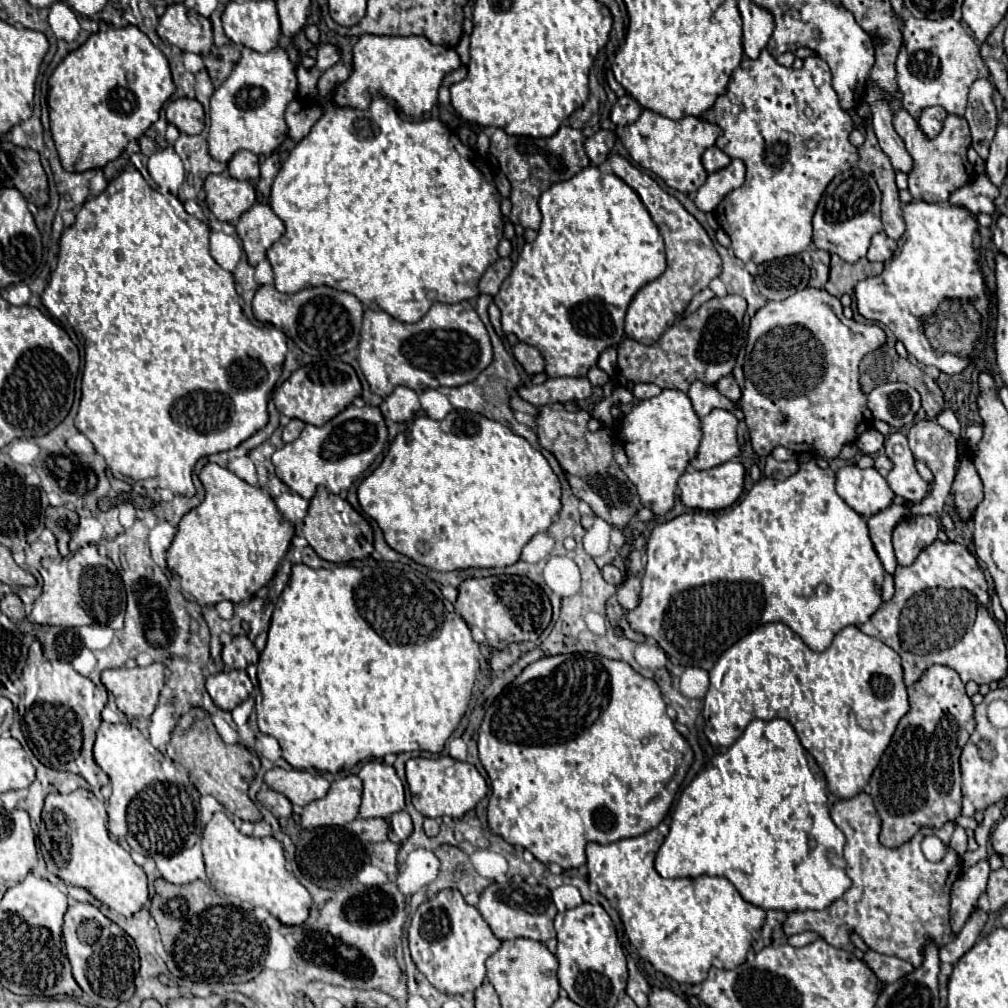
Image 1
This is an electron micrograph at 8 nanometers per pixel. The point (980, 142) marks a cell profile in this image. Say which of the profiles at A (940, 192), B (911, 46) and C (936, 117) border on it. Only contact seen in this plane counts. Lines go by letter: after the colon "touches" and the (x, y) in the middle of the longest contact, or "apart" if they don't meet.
A: touches (969, 129)
B: touches (969, 91)
C: apart

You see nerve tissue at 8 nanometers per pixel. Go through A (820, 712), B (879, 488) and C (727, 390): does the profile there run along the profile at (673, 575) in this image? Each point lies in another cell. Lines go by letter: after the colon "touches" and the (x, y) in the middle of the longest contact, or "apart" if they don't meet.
A: touches (792, 631)
B: touches (845, 501)
C: apart

